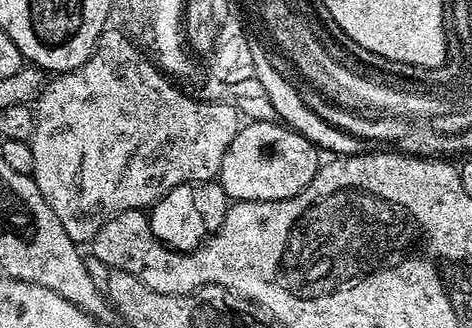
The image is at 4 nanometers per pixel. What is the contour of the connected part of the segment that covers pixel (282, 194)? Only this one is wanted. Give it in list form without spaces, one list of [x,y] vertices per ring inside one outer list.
[[[254,120],[238,127],[231,146],[227,146],[227,154],[223,154],[221,188],[233,202],[291,198],[315,178],[319,167],[317,156],[318,148],[294,128],[271,120]]]

